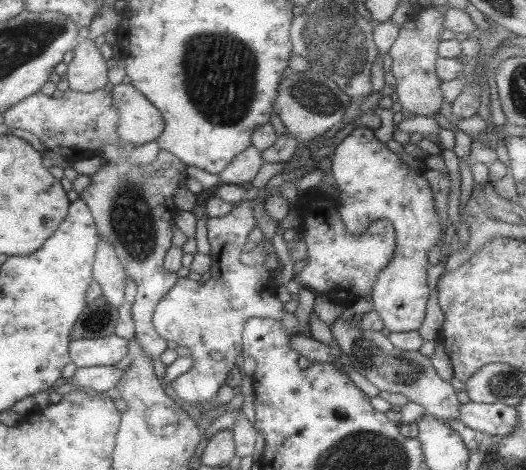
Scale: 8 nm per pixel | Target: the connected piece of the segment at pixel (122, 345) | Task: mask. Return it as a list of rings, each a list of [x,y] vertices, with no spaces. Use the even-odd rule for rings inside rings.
[[[116,334],[101,339],[78,339],[71,343],[71,355],[78,368],[115,365],[131,354],[131,339]]]

